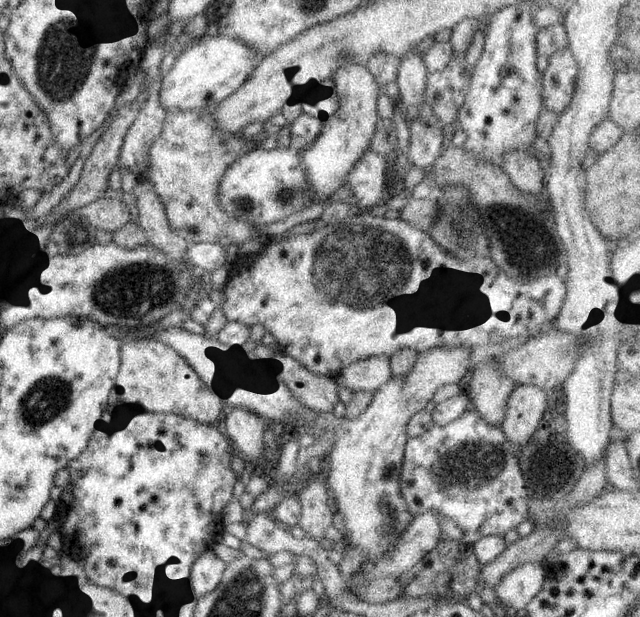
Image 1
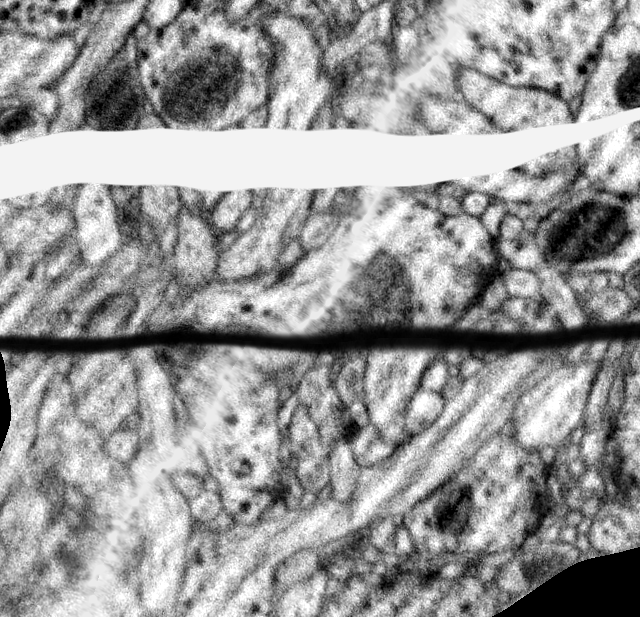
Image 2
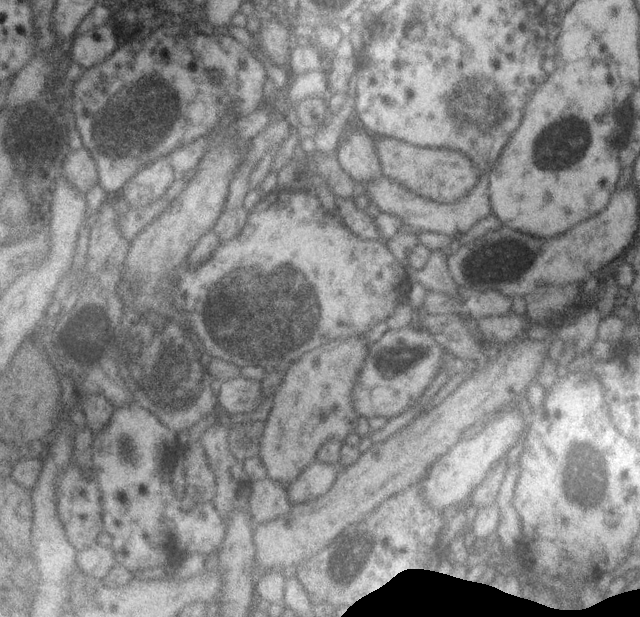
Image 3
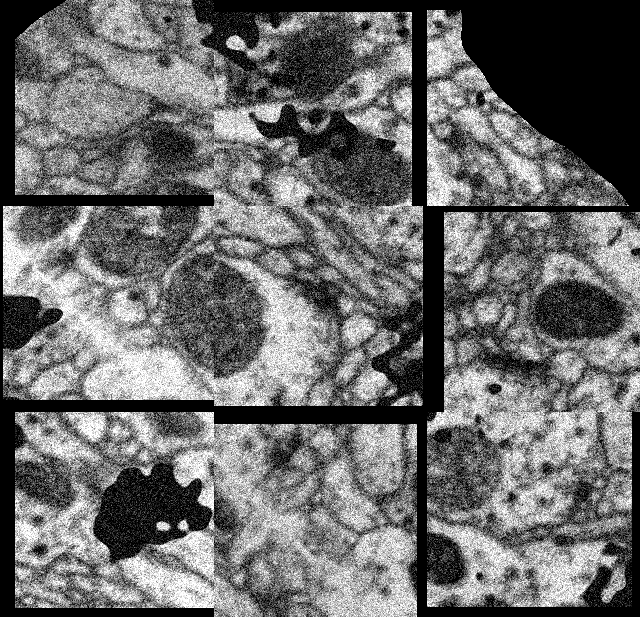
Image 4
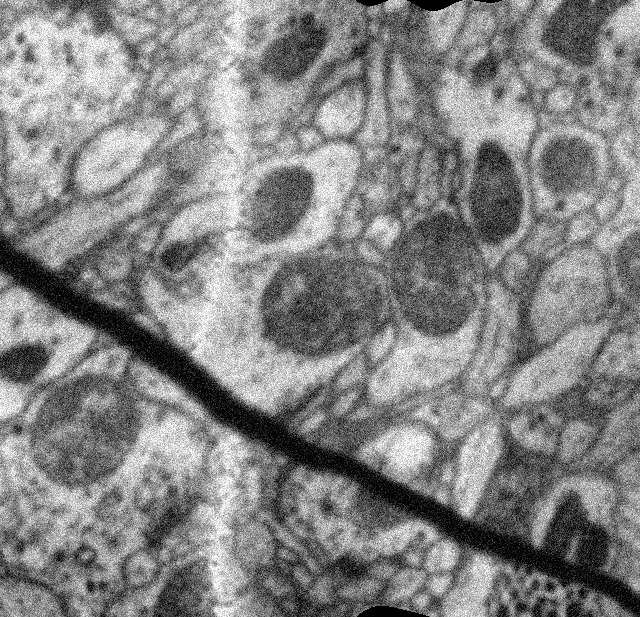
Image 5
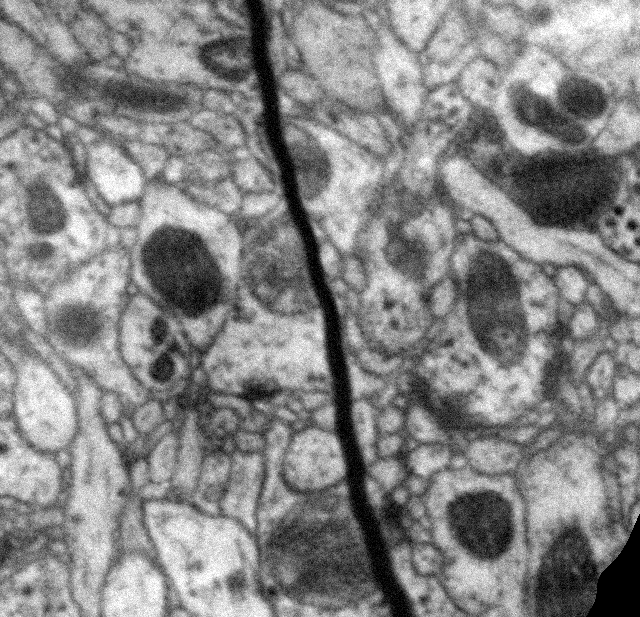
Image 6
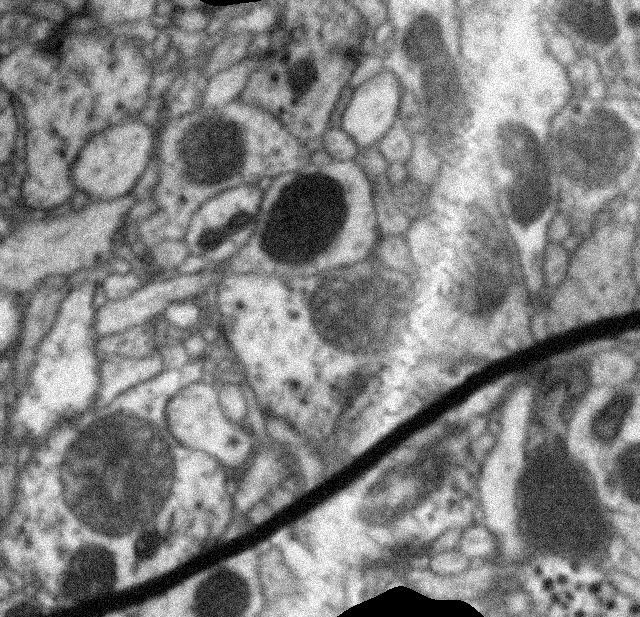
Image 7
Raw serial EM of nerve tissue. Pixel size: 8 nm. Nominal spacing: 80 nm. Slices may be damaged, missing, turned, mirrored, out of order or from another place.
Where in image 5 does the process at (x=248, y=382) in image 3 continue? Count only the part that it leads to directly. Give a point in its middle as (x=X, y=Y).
(x=383, y=230)

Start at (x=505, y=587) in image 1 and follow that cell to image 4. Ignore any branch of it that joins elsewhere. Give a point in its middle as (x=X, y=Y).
(x=475, y=76)

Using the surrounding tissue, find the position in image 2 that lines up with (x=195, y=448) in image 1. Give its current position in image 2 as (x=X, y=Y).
(x=483, y=45)

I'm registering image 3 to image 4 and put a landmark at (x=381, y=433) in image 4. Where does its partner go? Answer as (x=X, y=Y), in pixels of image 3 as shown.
(x=398, y=163)

